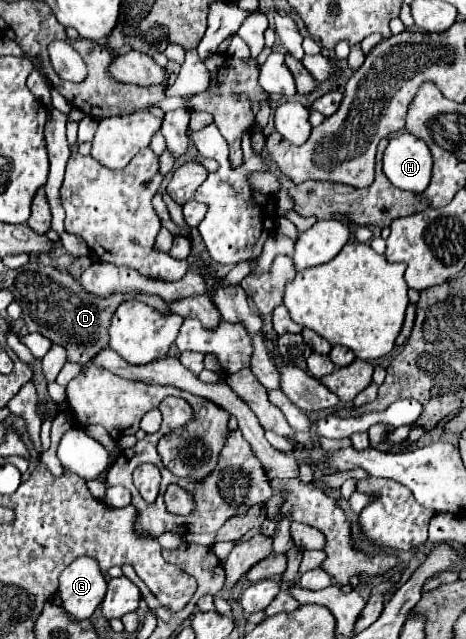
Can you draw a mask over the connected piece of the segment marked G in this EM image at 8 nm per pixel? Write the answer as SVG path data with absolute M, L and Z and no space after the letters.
M81 556L73 560L59 576L61 608L67 612L67 618L75 622L91 618L105 596L105 588L107 582L93 558Z

